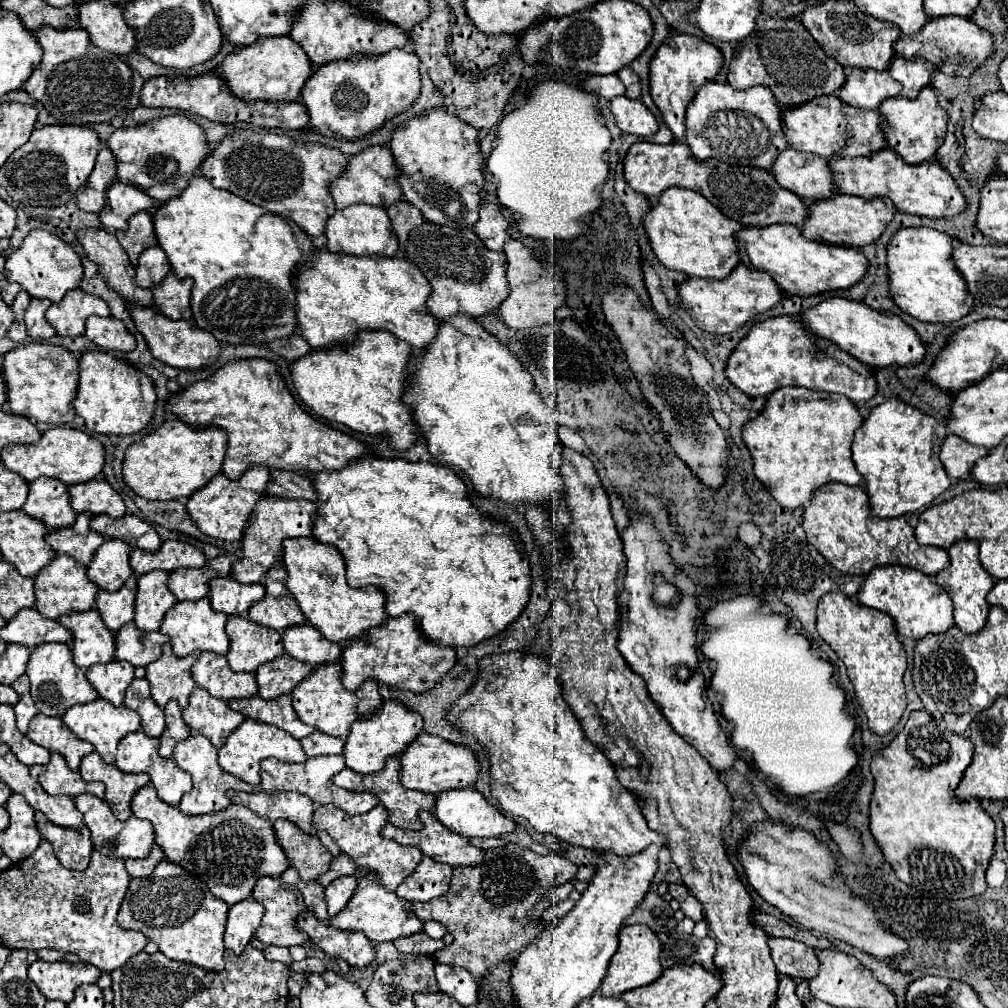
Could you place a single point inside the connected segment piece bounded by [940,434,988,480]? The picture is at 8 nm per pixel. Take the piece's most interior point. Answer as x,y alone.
958,457

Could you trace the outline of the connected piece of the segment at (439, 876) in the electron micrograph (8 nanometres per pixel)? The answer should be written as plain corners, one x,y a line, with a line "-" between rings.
426,856
416,866
416,870
408,878
404,878
396,894
412,902
430,902
432,898
444,896
450,890
450,878
452,866
434,862
432,858

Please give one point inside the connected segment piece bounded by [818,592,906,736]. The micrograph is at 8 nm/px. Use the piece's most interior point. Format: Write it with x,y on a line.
865,640

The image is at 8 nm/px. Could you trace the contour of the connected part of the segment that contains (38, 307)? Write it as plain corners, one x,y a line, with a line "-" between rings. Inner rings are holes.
32,298
28,310
26,310
26,330
28,330
28,336
34,340
34,342
46,342
50,338
56,336
56,330
48,324
46,320
46,310
50,308
50,300
38,300
38,298

